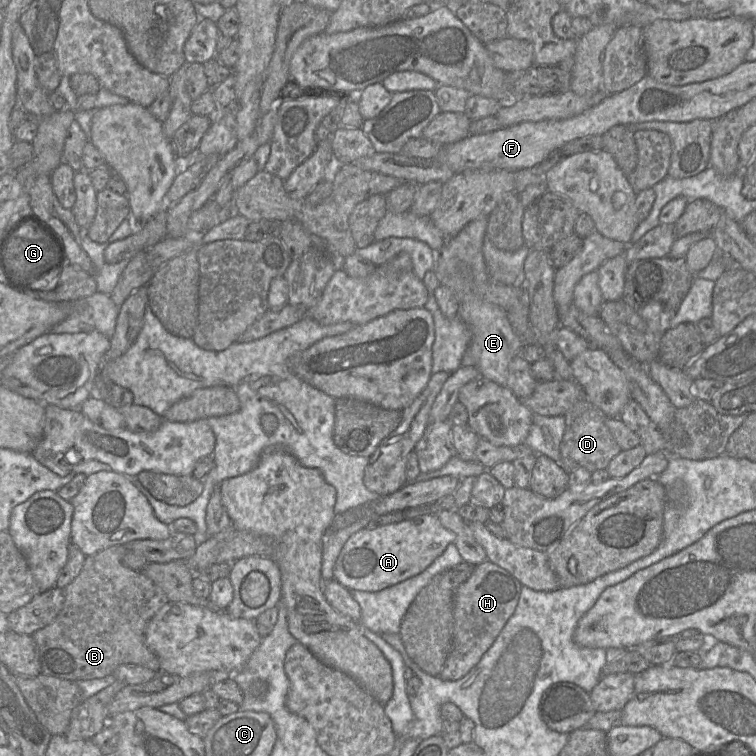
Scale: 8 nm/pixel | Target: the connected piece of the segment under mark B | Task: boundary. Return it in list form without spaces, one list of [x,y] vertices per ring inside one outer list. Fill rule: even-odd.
[[[114,545],[98,551],[95,554],[86,556],[79,575],[71,583],[63,588],[65,601],[55,620],[31,635],[38,650],[41,674],[77,682],[111,675],[114,670],[122,664],[136,664],[156,672],[160,670],[158,658],[146,644],[145,630],[152,617],[157,613],[157,611],[159,611],[165,604],[169,602],[169,599],[163,590],[150,578],[148,578],[142,571],[135,571],[125,566],[123,563],[123,558],[127,551],[128,550],[126,545]]]

